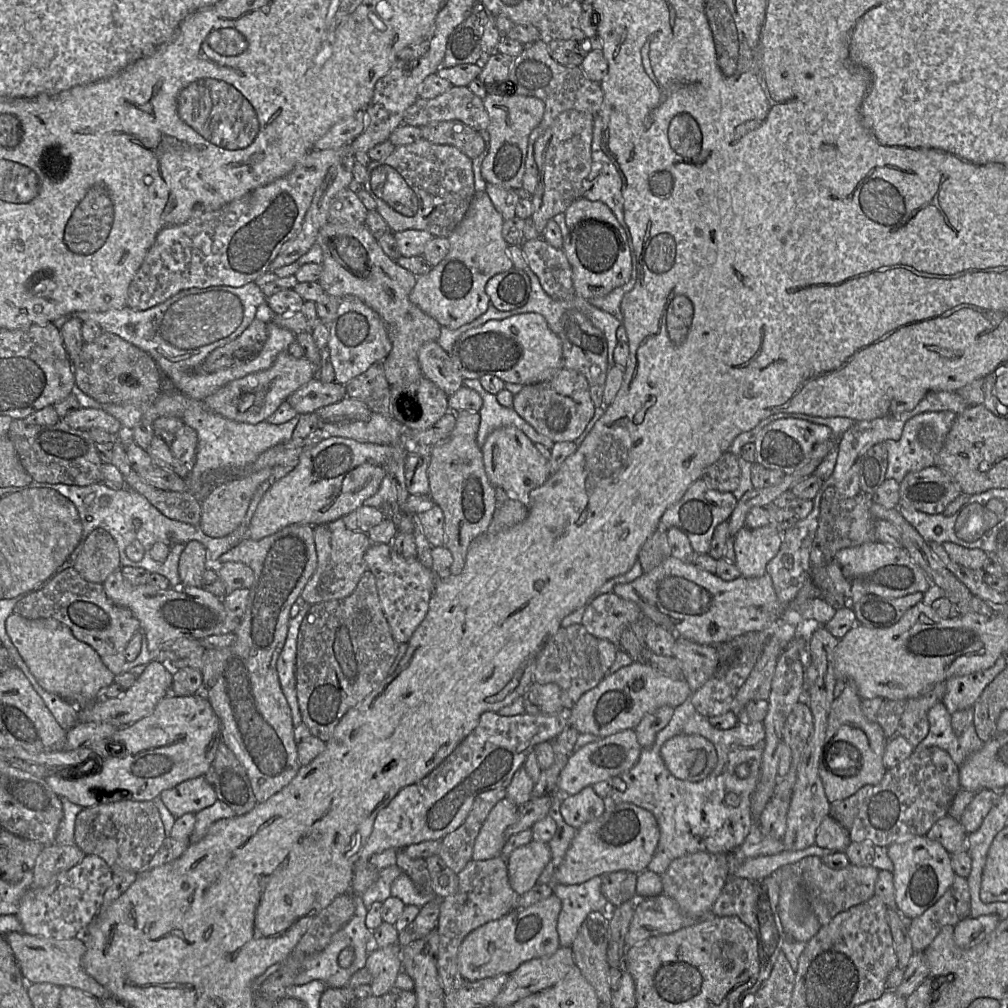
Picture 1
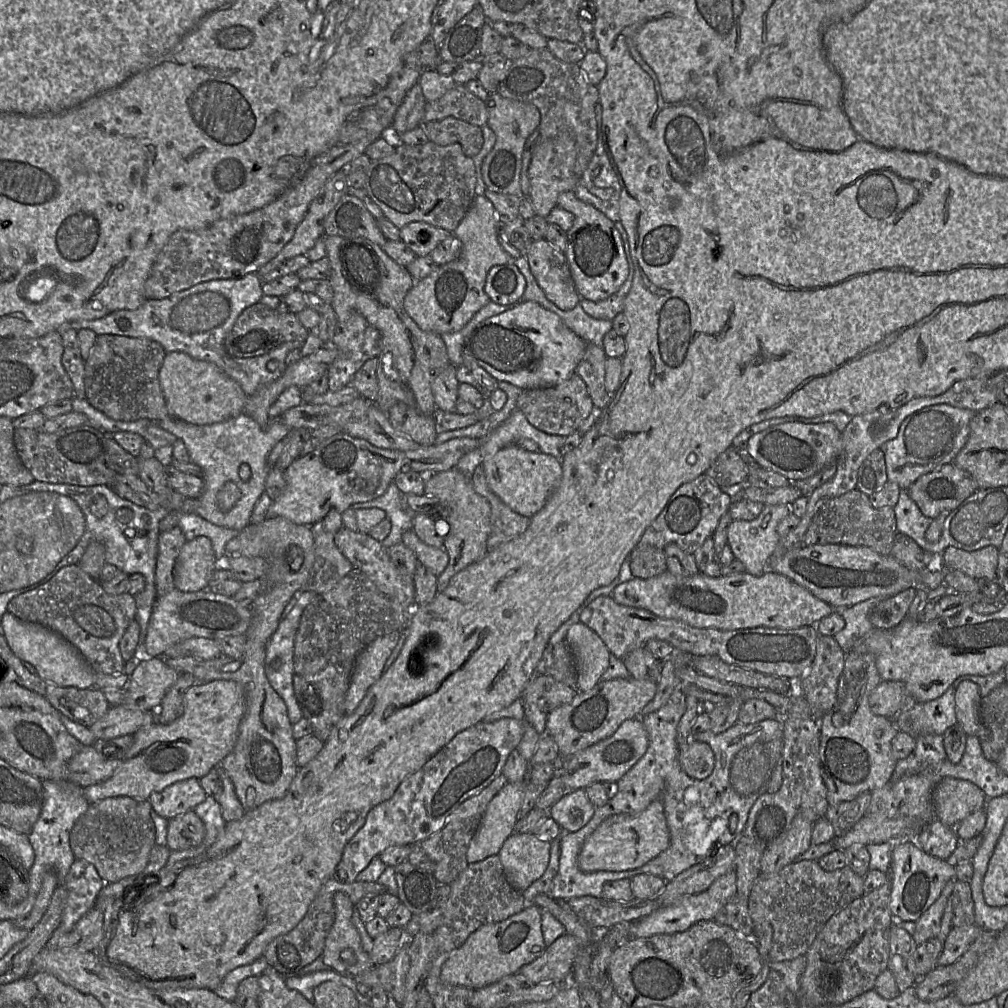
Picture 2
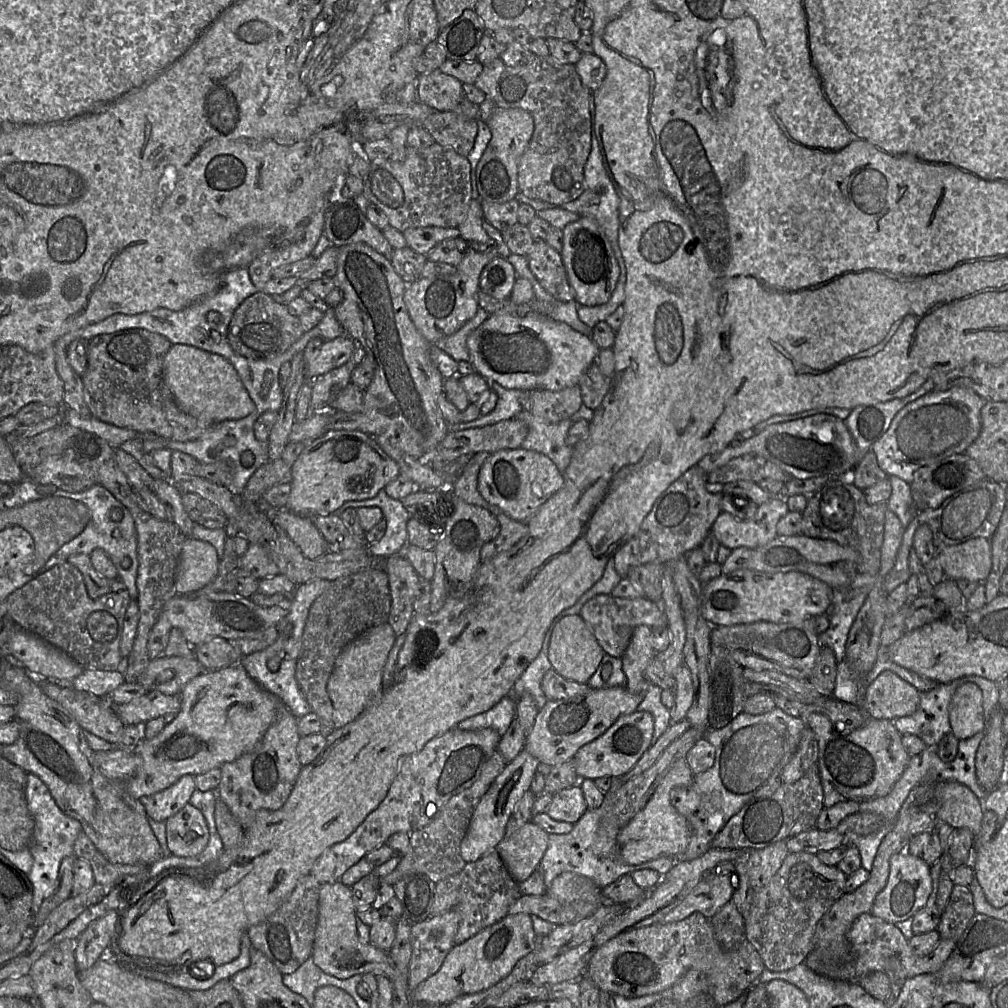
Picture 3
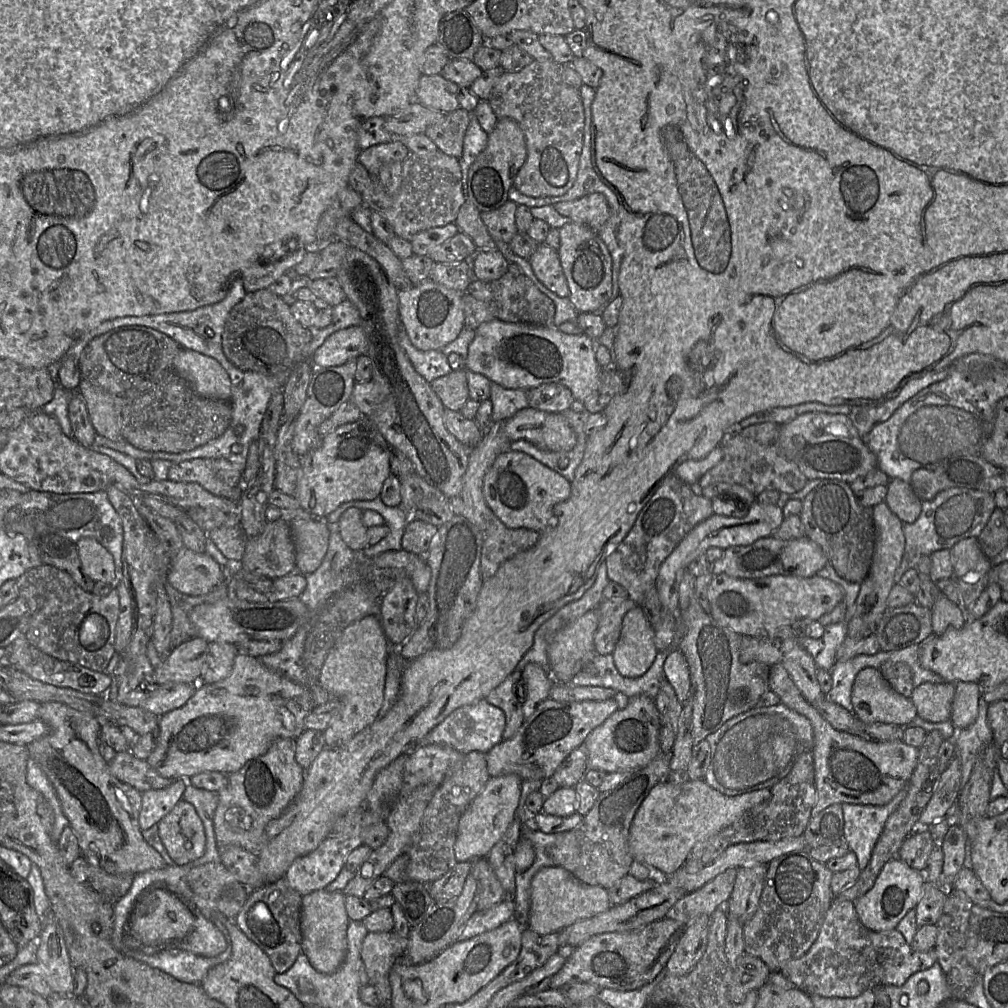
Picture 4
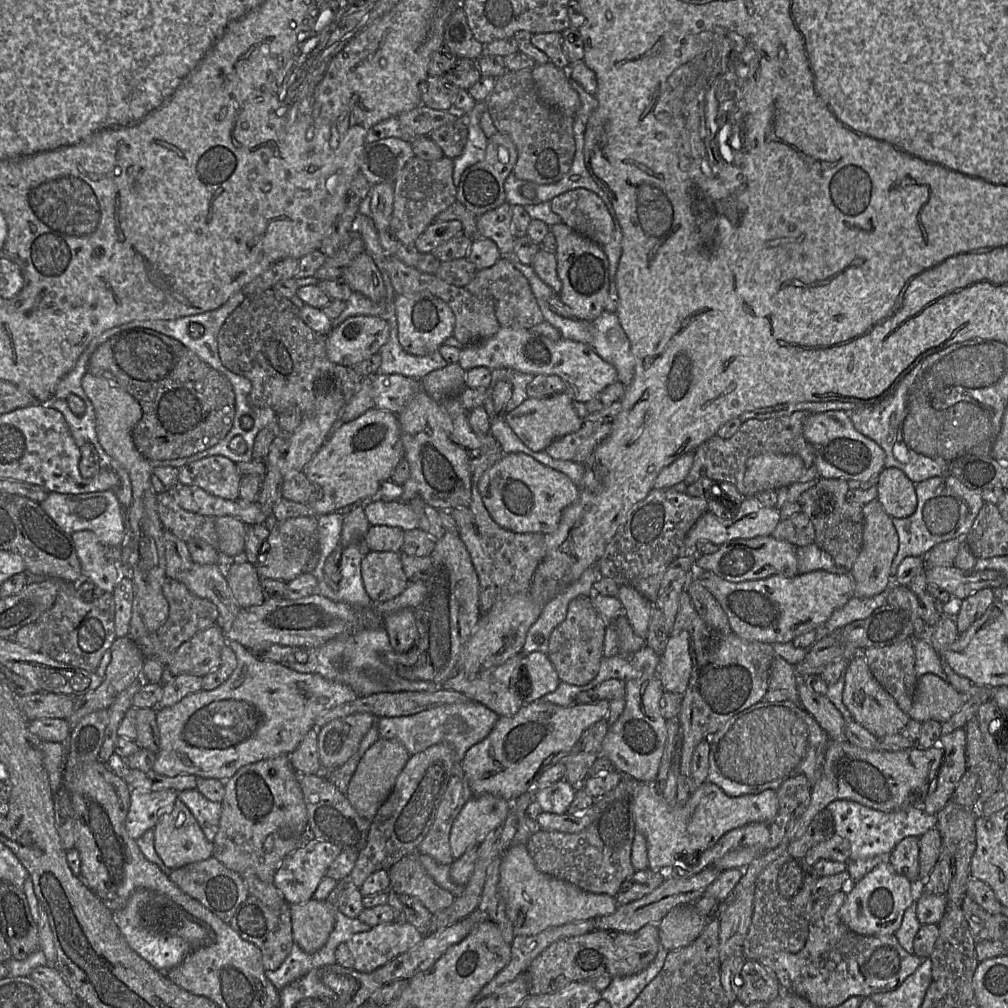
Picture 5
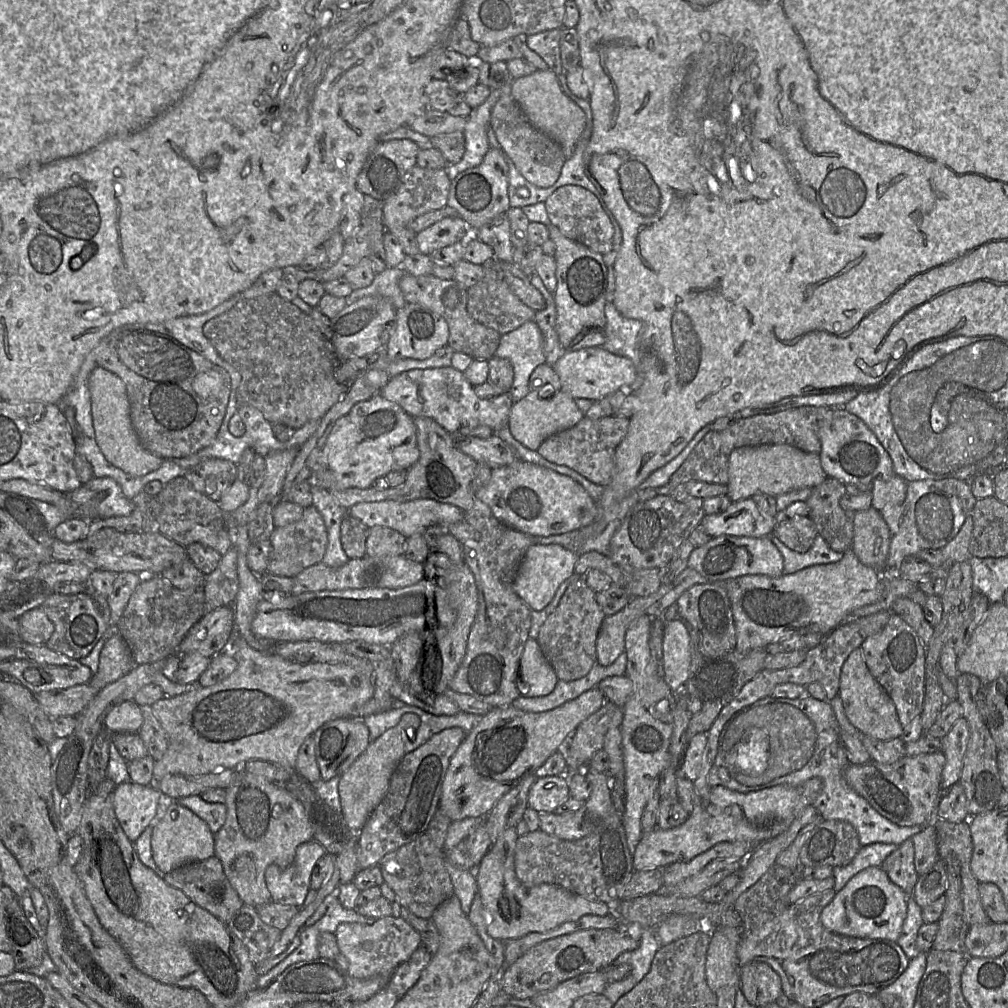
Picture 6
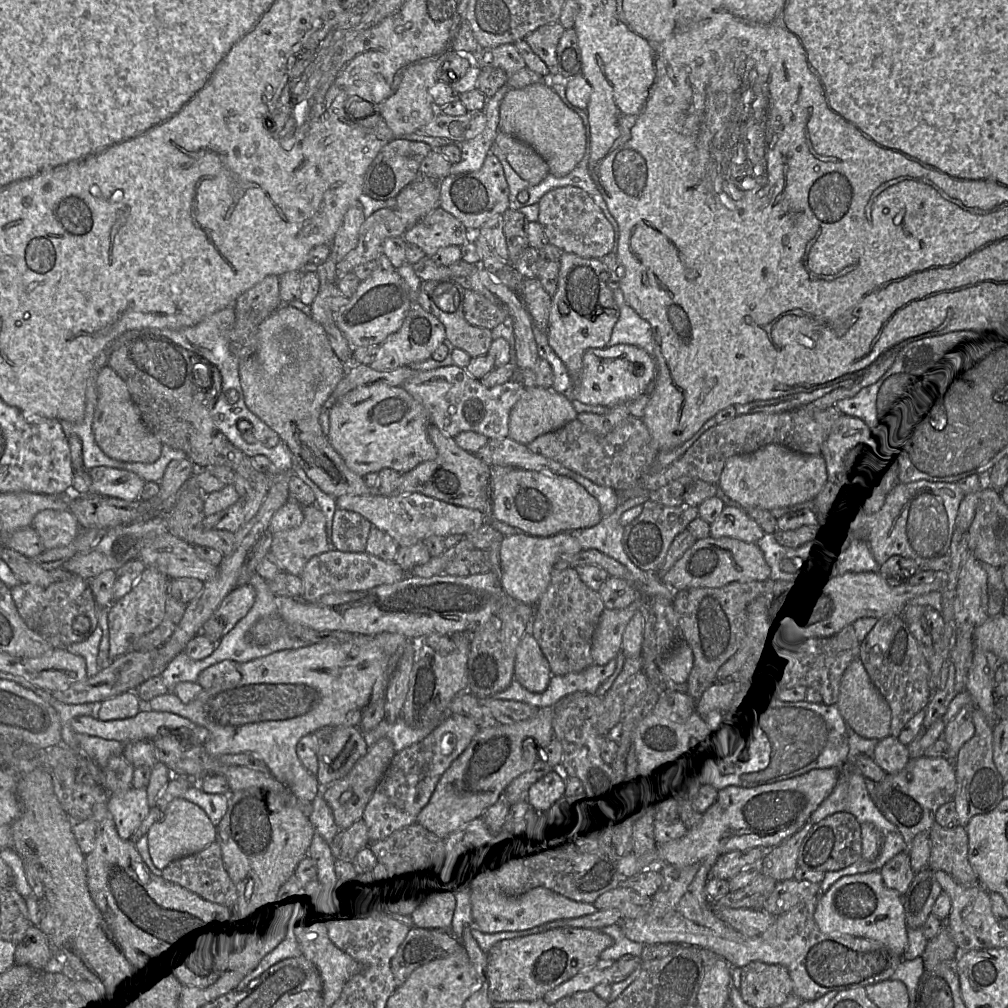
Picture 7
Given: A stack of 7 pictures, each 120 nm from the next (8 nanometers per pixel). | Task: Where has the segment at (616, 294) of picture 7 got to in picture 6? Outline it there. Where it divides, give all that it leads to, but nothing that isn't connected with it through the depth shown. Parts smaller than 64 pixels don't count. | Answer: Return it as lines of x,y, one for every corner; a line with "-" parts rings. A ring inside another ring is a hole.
613,302
605,305
606,340
601,346
604,350
629,358
641,374
641,355
639,350
639,334
643,323
636,319
623,317

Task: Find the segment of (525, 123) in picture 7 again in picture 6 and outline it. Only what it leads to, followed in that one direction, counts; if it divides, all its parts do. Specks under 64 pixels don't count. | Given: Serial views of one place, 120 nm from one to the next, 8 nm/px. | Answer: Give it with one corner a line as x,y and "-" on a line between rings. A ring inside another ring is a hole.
550,69
536,70
534,73
513,79
511,94
519,104
528,121
538,130
555,140
569,159
586,127
586,115
562,90
558,75

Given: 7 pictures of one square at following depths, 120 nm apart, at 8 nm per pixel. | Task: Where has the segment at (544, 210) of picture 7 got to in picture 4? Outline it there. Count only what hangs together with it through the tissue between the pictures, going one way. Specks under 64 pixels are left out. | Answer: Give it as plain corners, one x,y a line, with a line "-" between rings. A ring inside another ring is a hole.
593,192
574,201
559,202
554,206
561,215
595,231
598,231
611,215
605,196
599,192

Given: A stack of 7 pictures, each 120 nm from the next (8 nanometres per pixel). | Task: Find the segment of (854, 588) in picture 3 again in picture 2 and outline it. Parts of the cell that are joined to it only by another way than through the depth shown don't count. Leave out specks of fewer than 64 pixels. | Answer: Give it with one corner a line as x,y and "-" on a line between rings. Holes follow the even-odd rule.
872,597
852,606
839,607
837,610
845,620
844,628
834,635
841,649
849,651
853,642
871,631
874,627
869,621
869,613
872,607
880,600
886,598

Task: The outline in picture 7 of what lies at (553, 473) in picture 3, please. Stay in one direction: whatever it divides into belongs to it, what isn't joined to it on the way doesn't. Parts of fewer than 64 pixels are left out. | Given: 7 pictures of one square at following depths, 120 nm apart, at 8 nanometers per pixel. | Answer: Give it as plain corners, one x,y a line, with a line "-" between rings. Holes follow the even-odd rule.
511,469
490,491
492,518
534,537
550,537
597,525
602,514
596,498
566,476

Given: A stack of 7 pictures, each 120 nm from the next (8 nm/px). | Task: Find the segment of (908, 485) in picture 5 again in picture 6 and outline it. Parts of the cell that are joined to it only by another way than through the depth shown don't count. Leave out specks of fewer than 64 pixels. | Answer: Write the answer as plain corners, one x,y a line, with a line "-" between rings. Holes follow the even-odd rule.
897,474
872,481
872,506
878,511
902,504
907,496
907,481

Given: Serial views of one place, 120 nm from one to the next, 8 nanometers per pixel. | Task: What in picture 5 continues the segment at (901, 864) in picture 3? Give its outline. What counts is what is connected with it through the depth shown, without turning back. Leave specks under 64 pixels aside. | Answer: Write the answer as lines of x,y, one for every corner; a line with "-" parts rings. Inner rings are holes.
888,861
876,865
856,884
850,885
846,892
839,916
850,930
866,936
895,934
902,923
905,911
915,900
912,882
896,873

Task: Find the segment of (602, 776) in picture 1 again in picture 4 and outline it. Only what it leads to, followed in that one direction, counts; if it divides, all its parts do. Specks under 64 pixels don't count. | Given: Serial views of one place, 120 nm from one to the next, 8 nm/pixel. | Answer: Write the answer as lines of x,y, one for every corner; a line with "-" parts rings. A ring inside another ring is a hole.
645,695
630,697
625,708
609,716
582,744
587,752
588,769
621,773
647,766
660,753
659,732
660,714
654,700

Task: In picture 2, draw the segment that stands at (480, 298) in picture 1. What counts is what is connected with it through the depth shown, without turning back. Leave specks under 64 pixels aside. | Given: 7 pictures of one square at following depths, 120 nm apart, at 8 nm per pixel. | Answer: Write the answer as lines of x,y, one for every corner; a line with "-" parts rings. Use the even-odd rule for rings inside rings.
476,195
465,216
453,231
462,243
460,256
440,265
406,293
403,306
406,313
425,331
442,335
460,330
489,301
484,291
489,270
495,265
512,262
499,241
501,224
497,212
485,195

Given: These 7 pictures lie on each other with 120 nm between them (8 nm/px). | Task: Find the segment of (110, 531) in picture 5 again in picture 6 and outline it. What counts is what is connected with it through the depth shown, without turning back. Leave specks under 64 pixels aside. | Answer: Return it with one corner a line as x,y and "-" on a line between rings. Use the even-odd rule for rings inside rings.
93,477
78,489
69,493
77,505
90,505
98,519
128,516
134,510
134,503
122,492
120,485
109,477

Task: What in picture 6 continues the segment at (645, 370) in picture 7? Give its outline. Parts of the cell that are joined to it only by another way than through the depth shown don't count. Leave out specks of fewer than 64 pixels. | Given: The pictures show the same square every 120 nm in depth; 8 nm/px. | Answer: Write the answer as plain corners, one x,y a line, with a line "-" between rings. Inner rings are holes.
602,347
566,351
552,368
560,378
561,390
574,399
589,399
595,402
617,391
628,390
637,379
637,369
629,358
612,354

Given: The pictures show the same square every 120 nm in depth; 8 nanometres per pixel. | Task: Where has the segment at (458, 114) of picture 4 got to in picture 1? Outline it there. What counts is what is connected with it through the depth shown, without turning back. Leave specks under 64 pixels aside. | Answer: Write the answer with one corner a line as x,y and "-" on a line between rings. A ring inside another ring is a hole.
459,120
428,124
420,129
423,139
433,144
452,145
470,159
479,156
485,147
481,133

